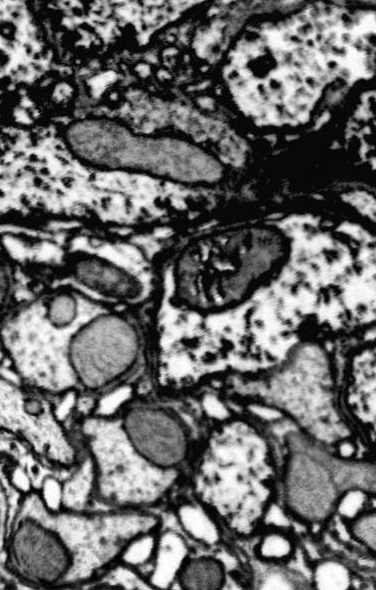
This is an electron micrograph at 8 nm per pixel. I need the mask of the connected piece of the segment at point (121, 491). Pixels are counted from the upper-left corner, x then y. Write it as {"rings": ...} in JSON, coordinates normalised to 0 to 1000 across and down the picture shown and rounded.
{"rings":[[[229,705],[218,708],[218,736],[229,739],[234,763],[255,783],[255,837],[287,851],[314,858],[399,858],[415,854],[452,827],[481,810],[473,792],[431,792],[378,773],[346,739],[330,729],[330,708],[266,708],[266,705]]]}

